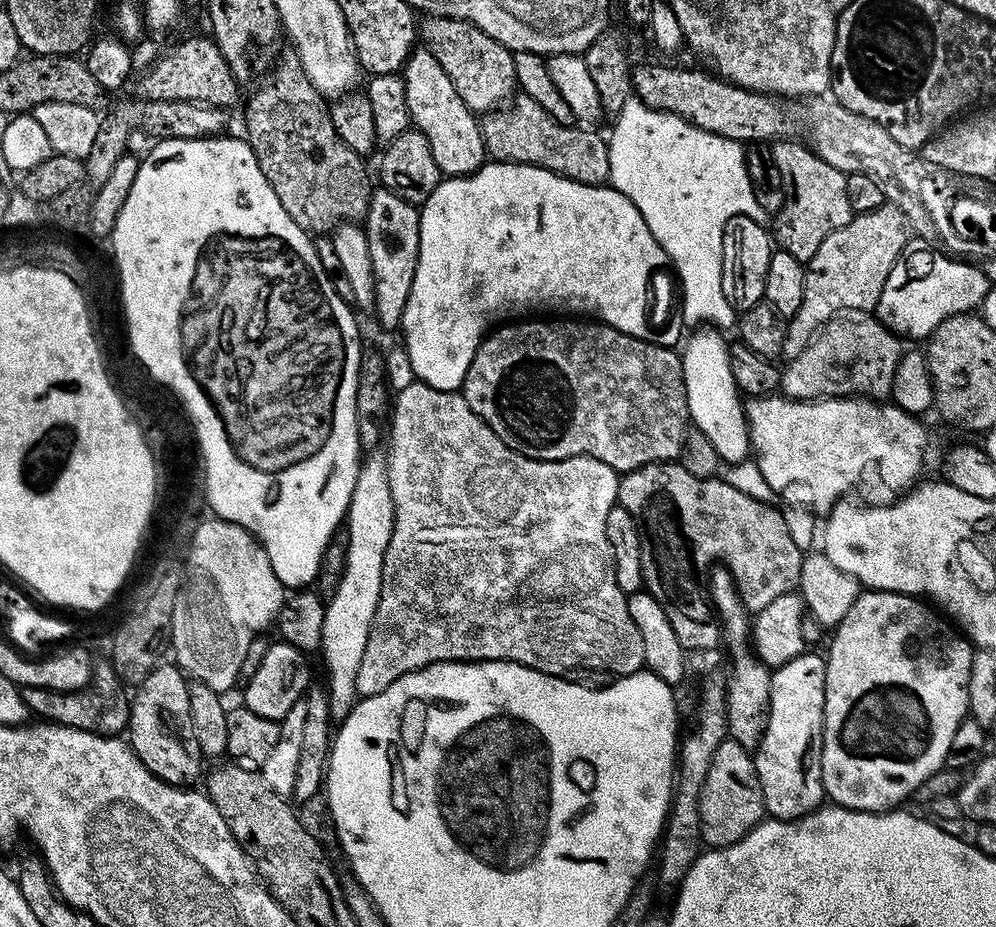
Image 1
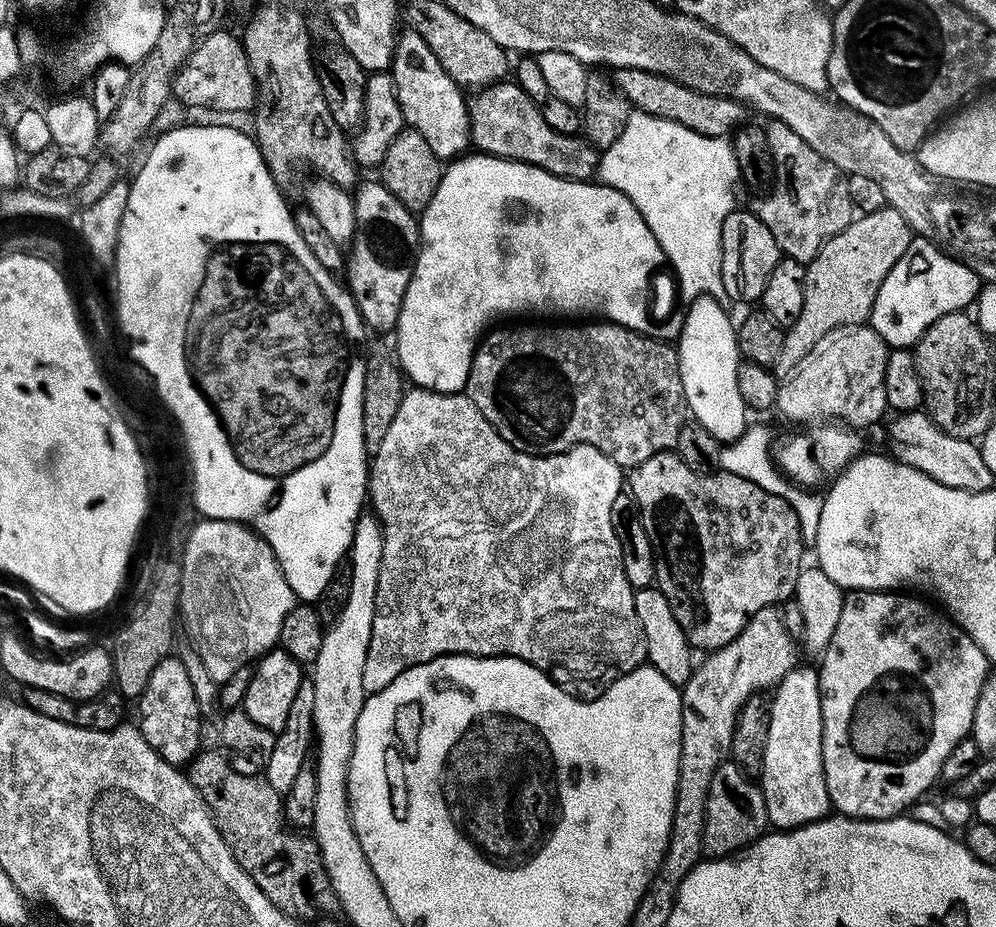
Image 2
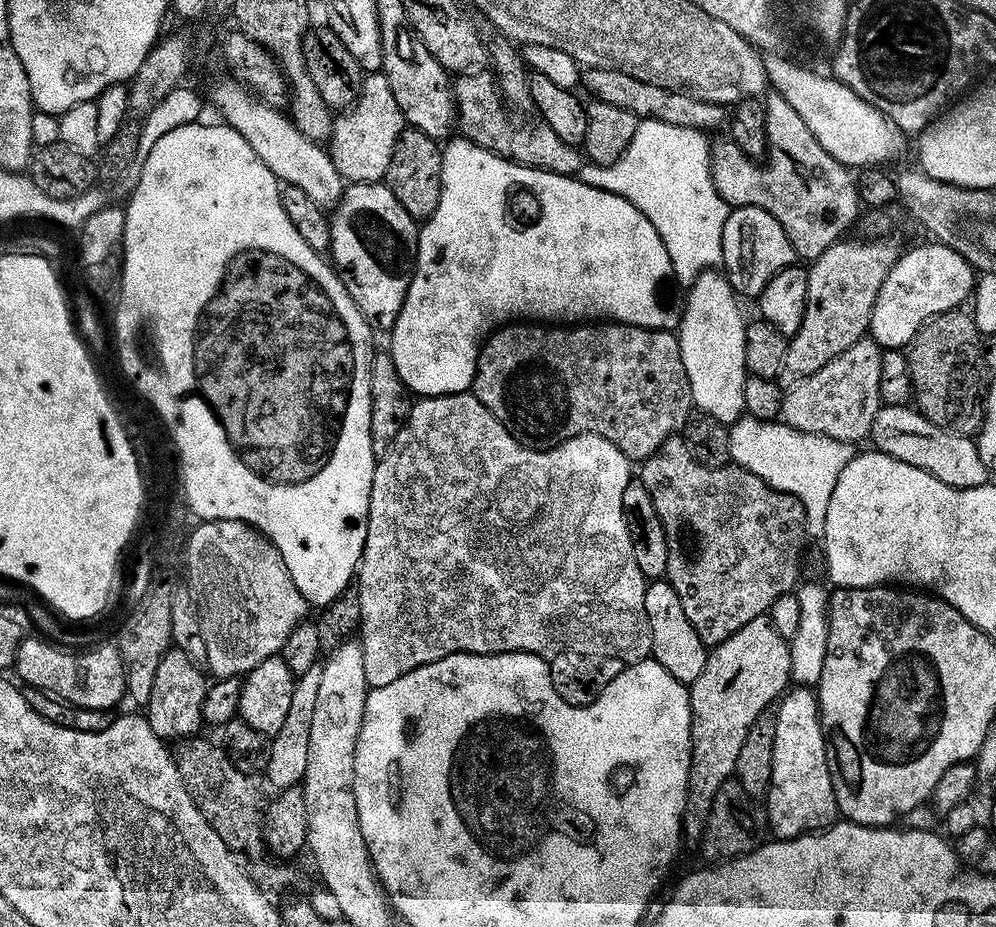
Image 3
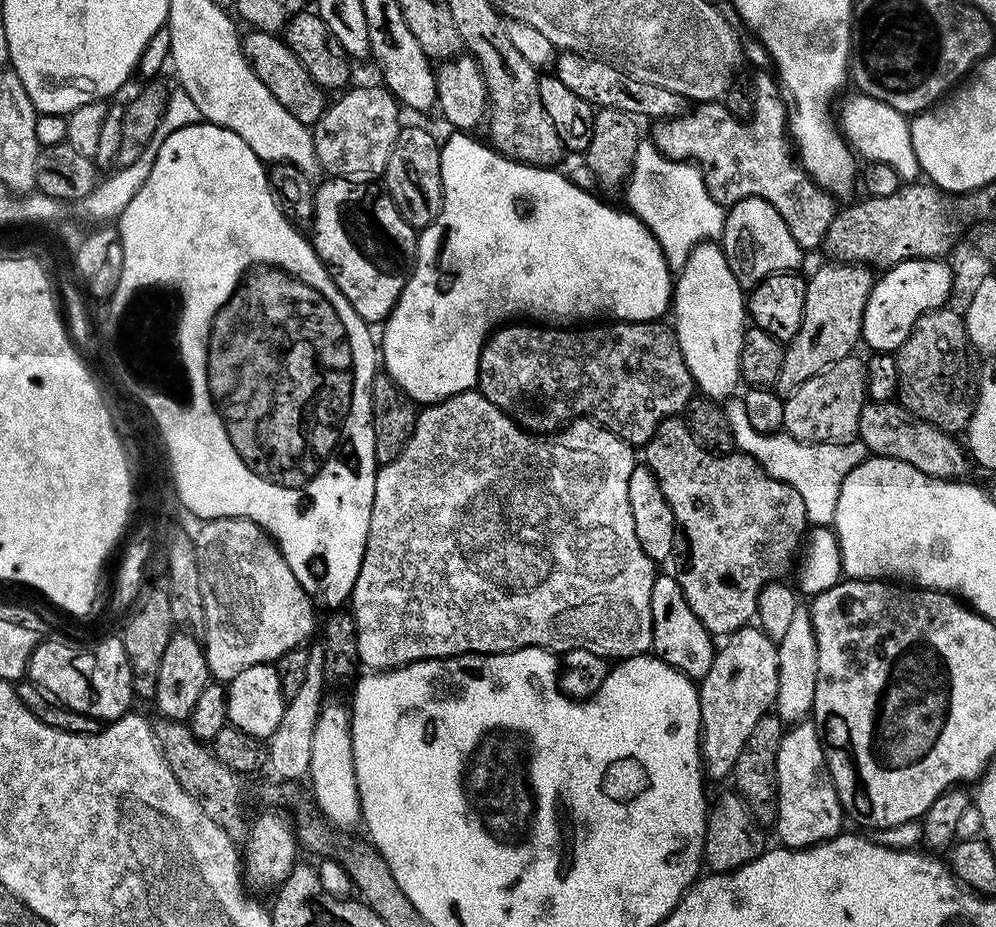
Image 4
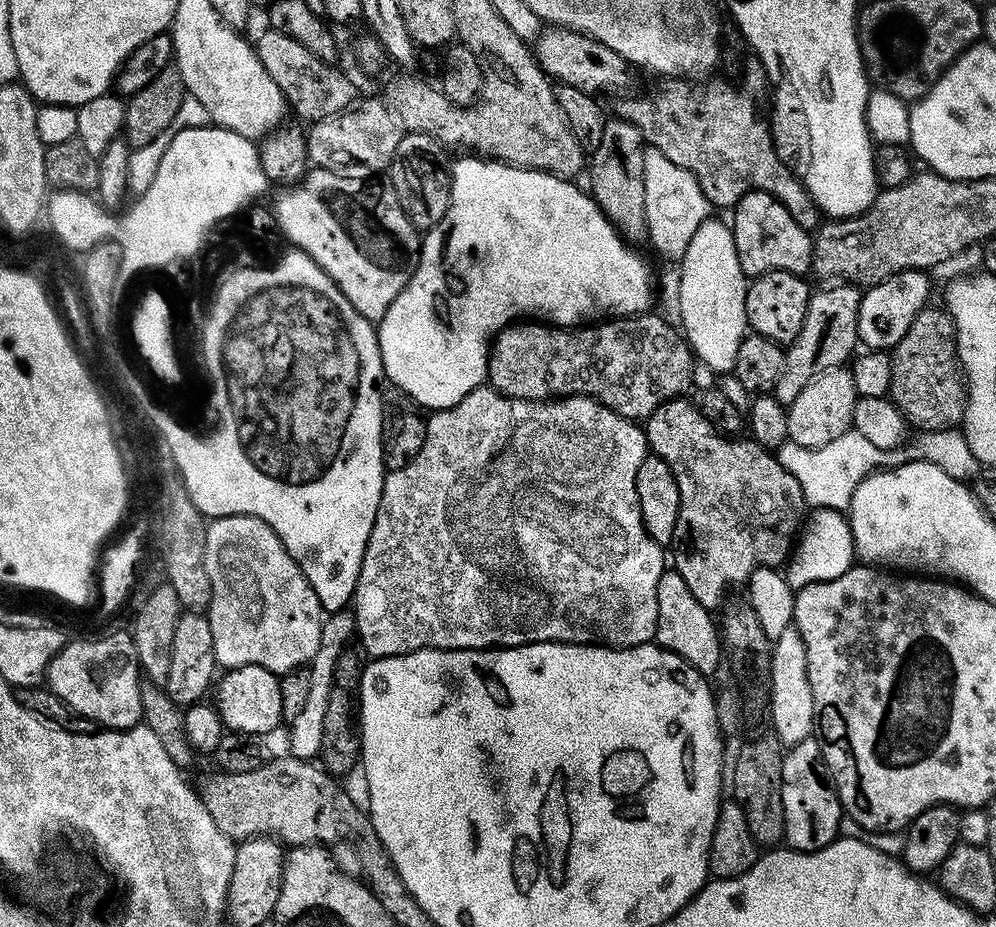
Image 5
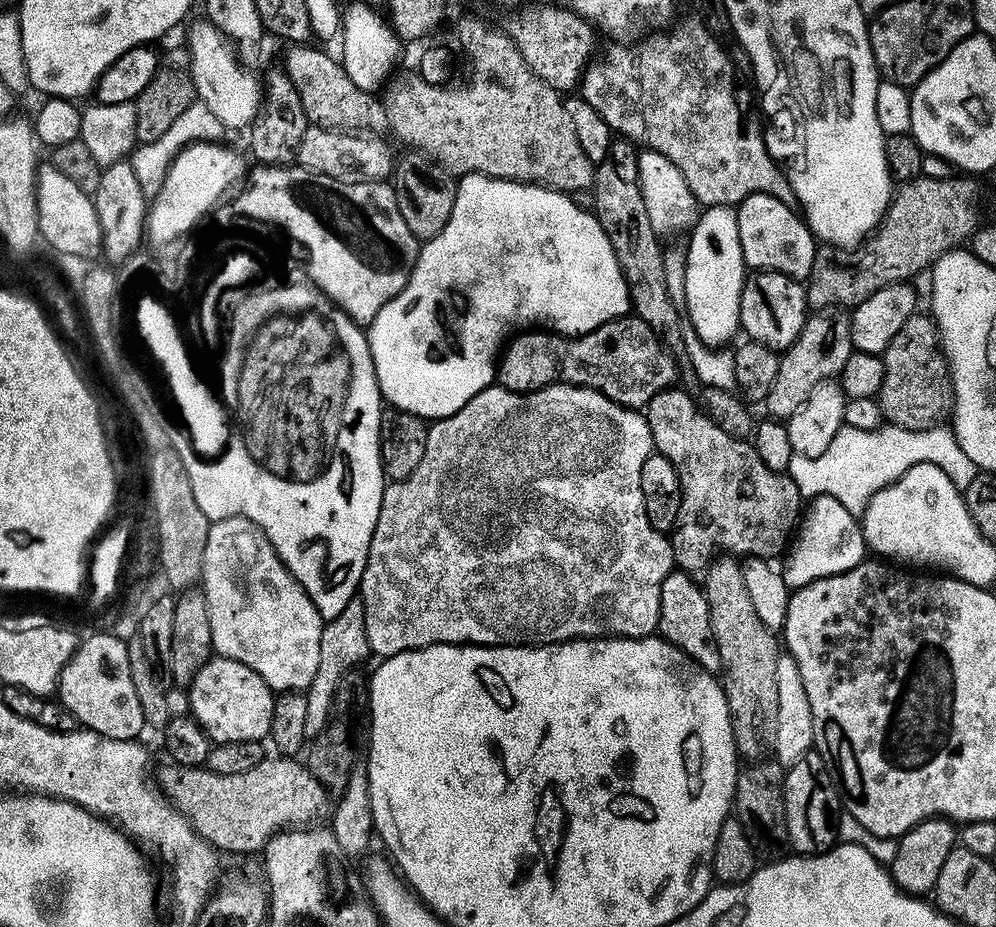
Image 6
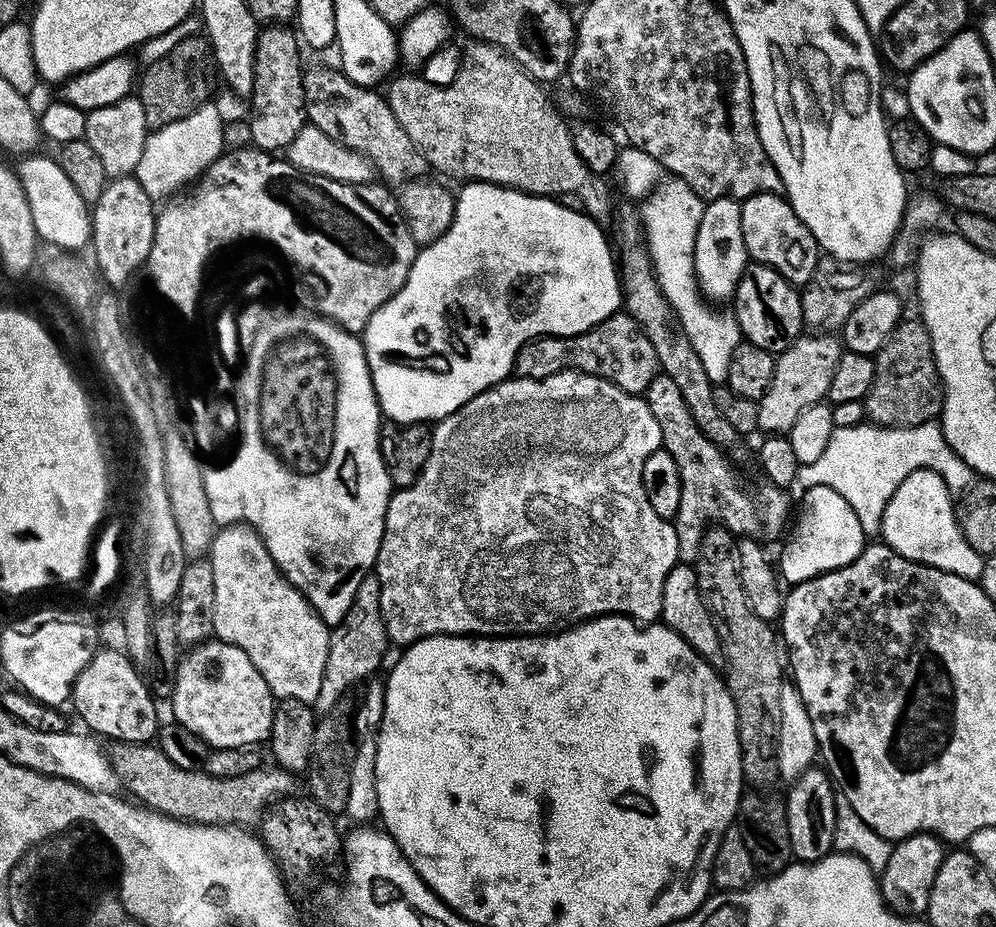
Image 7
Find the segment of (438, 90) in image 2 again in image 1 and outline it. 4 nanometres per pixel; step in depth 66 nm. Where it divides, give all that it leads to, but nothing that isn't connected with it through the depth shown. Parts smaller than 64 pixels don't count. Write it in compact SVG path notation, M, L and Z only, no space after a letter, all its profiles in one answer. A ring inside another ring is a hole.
M417 46L404 63L402 75L411 123L415 131L426 134L426 142L430 142L430 151L434 153L434 162L438 162L440 173L450 177L468 176L471 172L477 172L486 163L481 121L477 113L470 111L466 102L458 98L458 90L454 90L450 74L438 66L438 58L430 54L427 46Z

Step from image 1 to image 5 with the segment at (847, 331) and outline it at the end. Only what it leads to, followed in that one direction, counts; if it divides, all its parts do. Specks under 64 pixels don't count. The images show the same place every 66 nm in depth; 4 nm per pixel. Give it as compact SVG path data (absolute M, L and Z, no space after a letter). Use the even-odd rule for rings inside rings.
M847 367L831 368L818 374L805 386L802 394L787 405L788 440L803 448L826 446L826 442L834 442L834 438L842 438L852 428L852 415L856 401L854 380Z

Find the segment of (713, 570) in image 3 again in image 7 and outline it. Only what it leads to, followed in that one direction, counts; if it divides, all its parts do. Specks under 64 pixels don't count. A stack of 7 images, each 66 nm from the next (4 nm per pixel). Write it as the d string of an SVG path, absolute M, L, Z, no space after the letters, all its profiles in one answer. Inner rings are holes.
M658 374L643 392L650 406L650 414L662 430L662 447L674 458L678 465L678 478L682 482L682 502L678 502L678 514L674 517L678 534L680 560L695 561L704 531L715 522L719 527L728 529L737 538L769 542L789 523L788 496L785 489L769 482L752 493L740 485L740 476L728 462L725 449L714 443L694 422L690 406L682 399L674 378Z

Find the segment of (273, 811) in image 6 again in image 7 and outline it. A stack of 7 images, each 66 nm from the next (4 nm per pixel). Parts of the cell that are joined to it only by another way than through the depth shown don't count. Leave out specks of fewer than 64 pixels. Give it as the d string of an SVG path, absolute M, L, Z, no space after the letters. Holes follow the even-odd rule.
M125 740L115 741L107 749L106 755L112 761L112 769L116 775L119 787L129 792L127 795L133 801L139 802L145 809L161 812L163 816L171 816L174 820L185 820L188 823L210 825L236 825L237 827L249 827L255 825L263 815L264 809L278 799L289 797L297 780L295 775L278 766L261 766L249 774L238 775L233 778L214 778L203 769L198 771L182 770L182 766L174 766L166 754L156 747L155 743L131 744Z

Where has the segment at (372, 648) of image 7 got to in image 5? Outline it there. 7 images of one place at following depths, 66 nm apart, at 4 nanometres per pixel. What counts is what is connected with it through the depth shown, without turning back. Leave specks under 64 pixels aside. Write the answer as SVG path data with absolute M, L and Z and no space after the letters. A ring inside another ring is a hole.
M351 611L333 612L321 623L320 645L306 672L308 677L306 700L300 708L300 713L294 716L289 723L291 726L288 738L285 732L286 728L282 726L263 735L262 746L269 757L278 758L289 753L295 758L309 761L319 755L322 738L324 737L325 714L332 703L332 690L334 687L332 675L336 672L336 663L340 660L340 651L347 646L348 639L353 639L355 636L356 618Z

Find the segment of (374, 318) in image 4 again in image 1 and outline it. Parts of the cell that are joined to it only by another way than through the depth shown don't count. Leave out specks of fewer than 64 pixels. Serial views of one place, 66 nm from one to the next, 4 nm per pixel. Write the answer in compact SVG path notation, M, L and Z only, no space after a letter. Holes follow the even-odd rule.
M383 186L373 191L368 203L368 214L362 221L364 235L370 246L370 266L374 270L376 307L374 317L384 328L399 329L404 322L410 286L418 266L420 253L420 214L415 204L407 204Z

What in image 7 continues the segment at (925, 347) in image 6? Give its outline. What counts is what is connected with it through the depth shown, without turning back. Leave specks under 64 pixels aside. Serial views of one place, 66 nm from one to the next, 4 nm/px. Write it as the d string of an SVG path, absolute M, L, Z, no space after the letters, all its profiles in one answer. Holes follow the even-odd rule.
M901 319L896 329L886 338L886 342L881 346L874 357L874 382L870 386L868 393L864 395L862 401L864 415L871 423L882 428L909 428L919 424L927 424L935 421L940 415L942 407L942 389L940 387L940 375L934 362L934 350L930 342L930 334L926 326L919 319Z

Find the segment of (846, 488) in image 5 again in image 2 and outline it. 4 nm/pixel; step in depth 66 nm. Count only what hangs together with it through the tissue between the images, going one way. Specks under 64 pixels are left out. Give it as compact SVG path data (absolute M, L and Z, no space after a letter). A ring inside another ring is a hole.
M756 424L753 428L752 425L745 427L744 432L738 439L725 443L721 447L719 471L738 474L738 478L746 478L750 482L754 482L754 486L762 486L762 490L766 490L775 496L786 498L792 503L792 508L798 514L798 522L800 523L804 541L815 541L818 534L818 518L822 514L821 497L819 495L811 496L808 493L811 491L805 490L800 486L793 486L785 479L779 467L774 463L773 448L772 432L766 425ZM791 486L796 488L791 488Z

